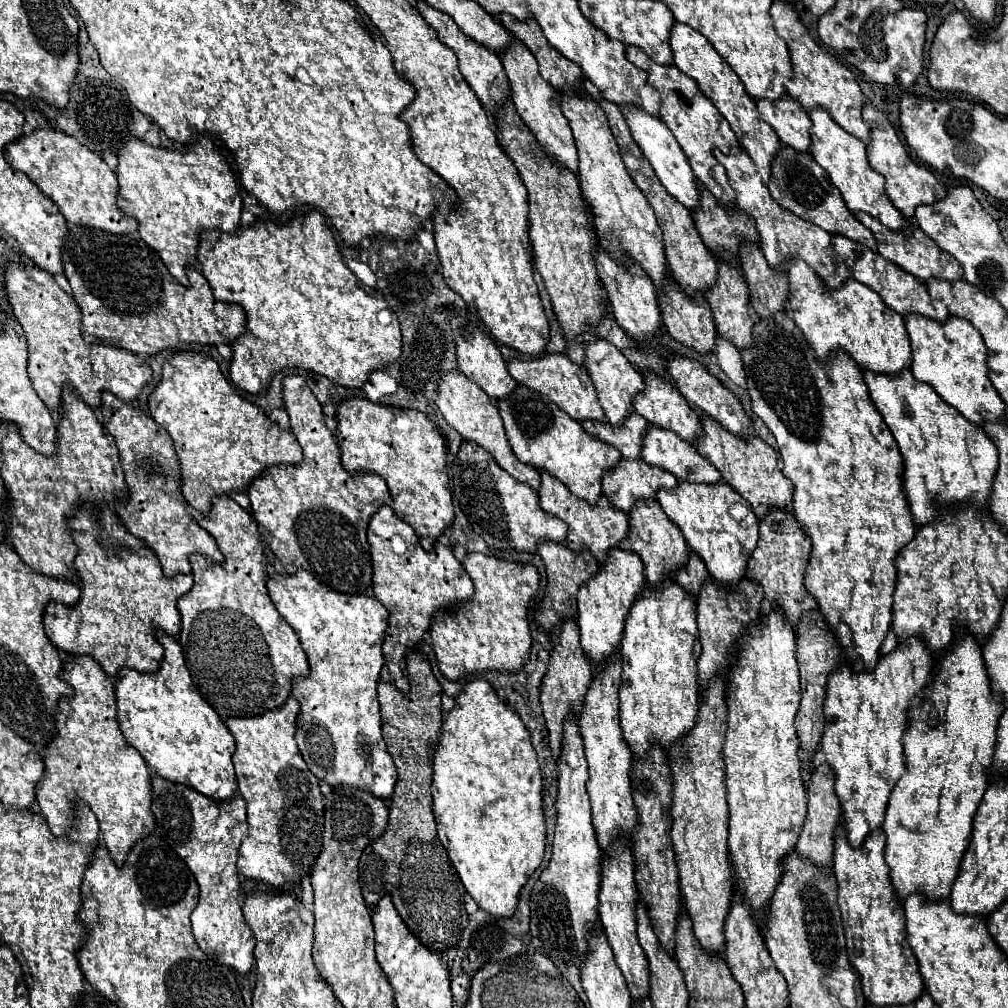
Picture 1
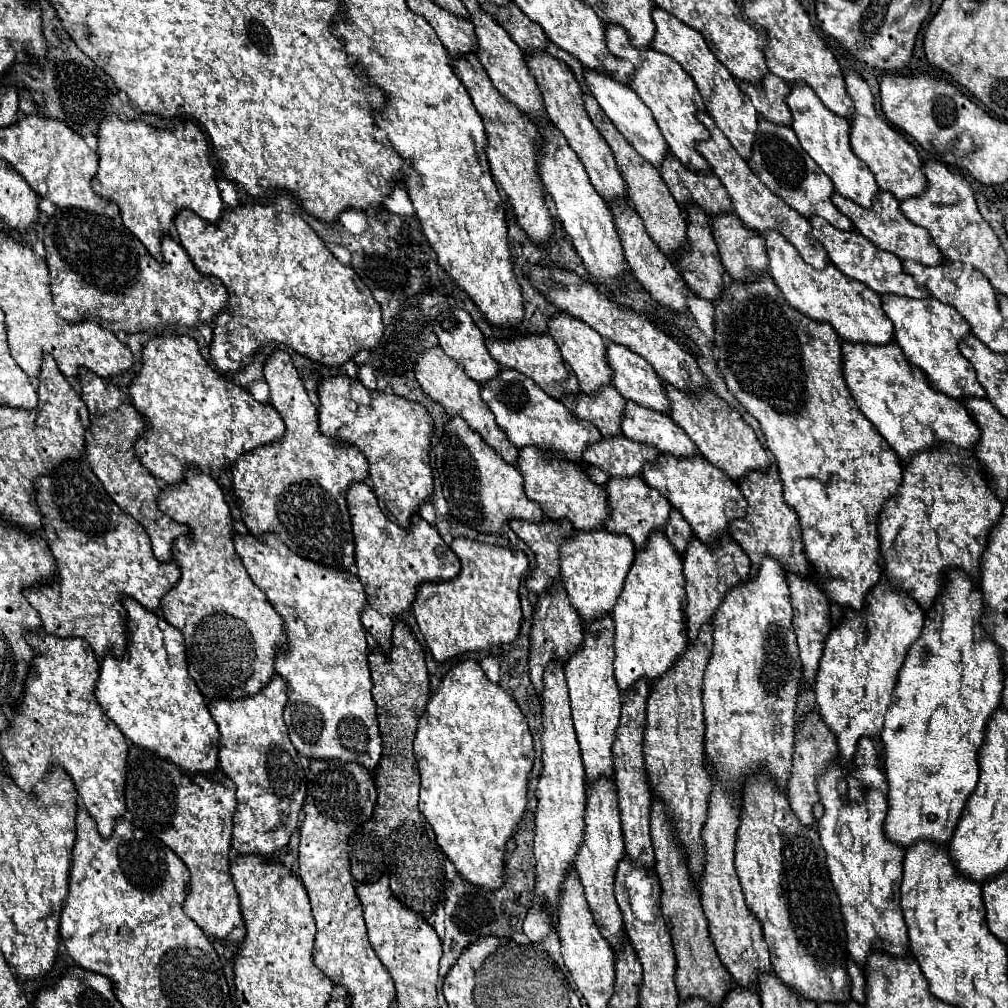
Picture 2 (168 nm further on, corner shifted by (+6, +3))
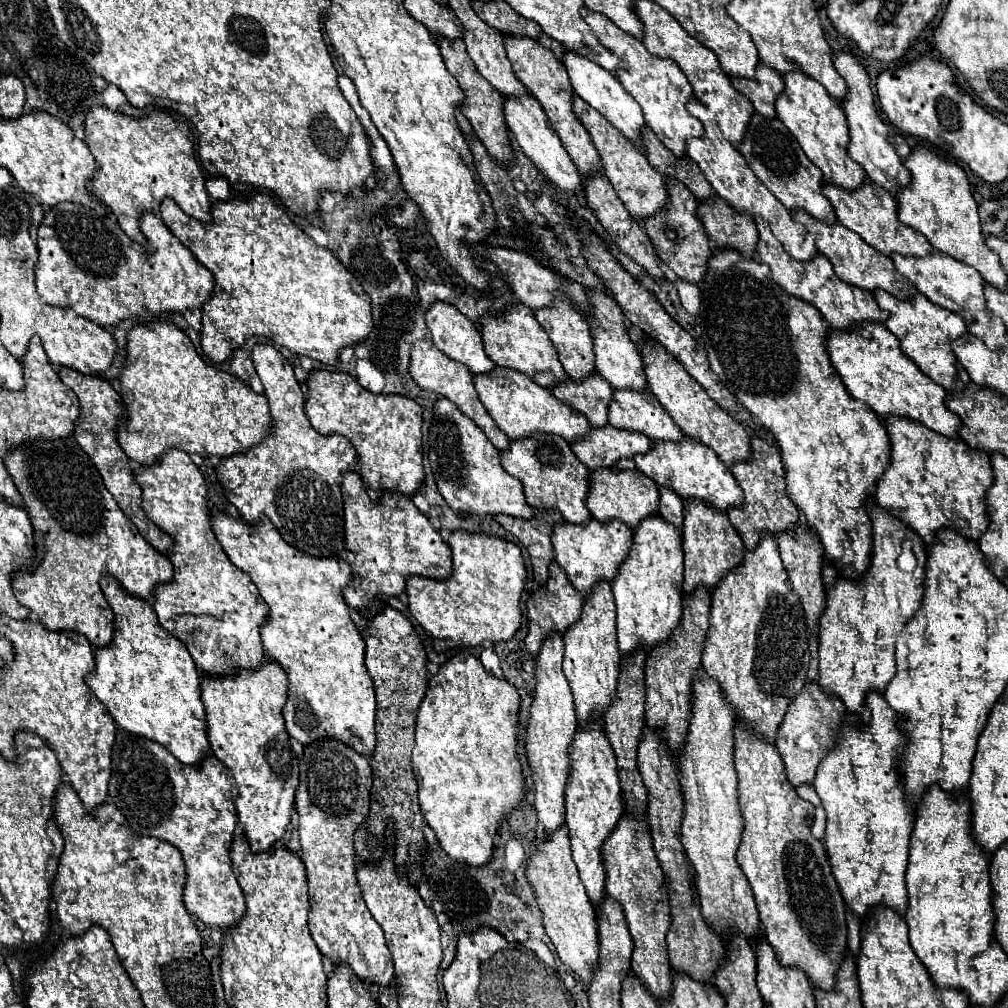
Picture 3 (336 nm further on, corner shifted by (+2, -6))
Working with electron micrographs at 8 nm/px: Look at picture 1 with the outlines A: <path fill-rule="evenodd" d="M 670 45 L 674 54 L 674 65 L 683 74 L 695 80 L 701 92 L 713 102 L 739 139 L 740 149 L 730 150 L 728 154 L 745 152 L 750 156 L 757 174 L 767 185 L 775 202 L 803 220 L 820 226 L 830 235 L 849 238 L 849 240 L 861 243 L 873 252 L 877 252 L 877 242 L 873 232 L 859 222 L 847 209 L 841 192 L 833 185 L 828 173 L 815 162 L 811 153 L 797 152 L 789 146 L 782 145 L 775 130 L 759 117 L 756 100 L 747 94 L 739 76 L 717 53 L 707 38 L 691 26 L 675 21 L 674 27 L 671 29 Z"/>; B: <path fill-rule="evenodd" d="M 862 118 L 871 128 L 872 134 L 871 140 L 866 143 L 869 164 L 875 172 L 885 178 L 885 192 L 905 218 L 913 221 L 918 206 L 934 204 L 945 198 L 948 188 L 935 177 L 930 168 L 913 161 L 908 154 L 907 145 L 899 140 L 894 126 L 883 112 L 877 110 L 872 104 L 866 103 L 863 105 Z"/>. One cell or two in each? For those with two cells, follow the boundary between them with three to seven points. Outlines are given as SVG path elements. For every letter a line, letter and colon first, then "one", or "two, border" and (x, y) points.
A: two, border (782, 145), (771, 161), (771, 173), (766, 184)
B: one

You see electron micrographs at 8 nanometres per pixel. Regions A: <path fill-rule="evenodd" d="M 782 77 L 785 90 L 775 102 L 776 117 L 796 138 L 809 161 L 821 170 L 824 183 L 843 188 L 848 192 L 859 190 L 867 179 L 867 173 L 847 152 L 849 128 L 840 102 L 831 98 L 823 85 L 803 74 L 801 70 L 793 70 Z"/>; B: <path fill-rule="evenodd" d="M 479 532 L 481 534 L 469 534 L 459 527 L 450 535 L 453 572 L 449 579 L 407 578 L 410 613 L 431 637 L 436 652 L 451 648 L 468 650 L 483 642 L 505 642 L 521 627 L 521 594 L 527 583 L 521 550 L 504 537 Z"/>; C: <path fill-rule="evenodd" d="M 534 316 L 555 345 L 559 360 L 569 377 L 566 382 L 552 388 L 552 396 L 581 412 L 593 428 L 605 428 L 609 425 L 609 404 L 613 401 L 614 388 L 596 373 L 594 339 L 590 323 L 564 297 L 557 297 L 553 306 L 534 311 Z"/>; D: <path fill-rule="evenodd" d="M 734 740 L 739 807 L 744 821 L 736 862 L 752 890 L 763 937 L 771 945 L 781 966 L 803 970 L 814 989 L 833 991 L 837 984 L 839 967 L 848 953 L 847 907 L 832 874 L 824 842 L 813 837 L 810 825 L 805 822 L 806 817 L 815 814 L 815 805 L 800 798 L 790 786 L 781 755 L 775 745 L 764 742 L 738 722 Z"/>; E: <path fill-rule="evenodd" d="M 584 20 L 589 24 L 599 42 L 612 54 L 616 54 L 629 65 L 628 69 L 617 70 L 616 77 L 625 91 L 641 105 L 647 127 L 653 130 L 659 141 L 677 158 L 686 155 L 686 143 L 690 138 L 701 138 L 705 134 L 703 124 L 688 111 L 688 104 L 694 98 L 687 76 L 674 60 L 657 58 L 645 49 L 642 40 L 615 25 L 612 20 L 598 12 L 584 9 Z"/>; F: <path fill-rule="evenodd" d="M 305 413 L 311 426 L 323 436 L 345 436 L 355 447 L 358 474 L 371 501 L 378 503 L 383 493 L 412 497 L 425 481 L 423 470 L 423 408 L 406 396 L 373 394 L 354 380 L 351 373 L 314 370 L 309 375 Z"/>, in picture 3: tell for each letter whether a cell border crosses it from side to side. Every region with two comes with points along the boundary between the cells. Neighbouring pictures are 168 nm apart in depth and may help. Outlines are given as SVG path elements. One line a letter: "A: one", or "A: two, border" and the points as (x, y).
A: one
B: one
C: two, border (596, 373), (580, 381), (569, 378)
D: one
E: one
F: one

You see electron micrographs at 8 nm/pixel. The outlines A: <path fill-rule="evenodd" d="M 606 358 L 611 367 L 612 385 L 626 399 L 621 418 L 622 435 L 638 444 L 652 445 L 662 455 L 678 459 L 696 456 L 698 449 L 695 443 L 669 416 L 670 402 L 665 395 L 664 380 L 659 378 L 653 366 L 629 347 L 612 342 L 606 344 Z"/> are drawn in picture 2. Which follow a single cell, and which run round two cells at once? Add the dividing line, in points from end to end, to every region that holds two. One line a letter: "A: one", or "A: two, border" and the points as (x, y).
A: two, border (626, 400), (630, 399), (643, 407), (664, 412), (668, 415)

